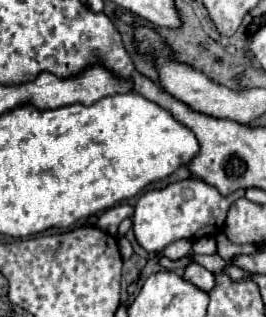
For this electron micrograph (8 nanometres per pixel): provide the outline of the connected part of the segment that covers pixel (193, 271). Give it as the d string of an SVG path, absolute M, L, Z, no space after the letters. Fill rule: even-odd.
M189 264L187 270L185 270L185 274L183 274L183 278L185 278L187 282L199 286L201 290L211 290L213 287L210 287L210 285L202 285L203 278L207 278L207 276L211 276L211 274L199 264Z

